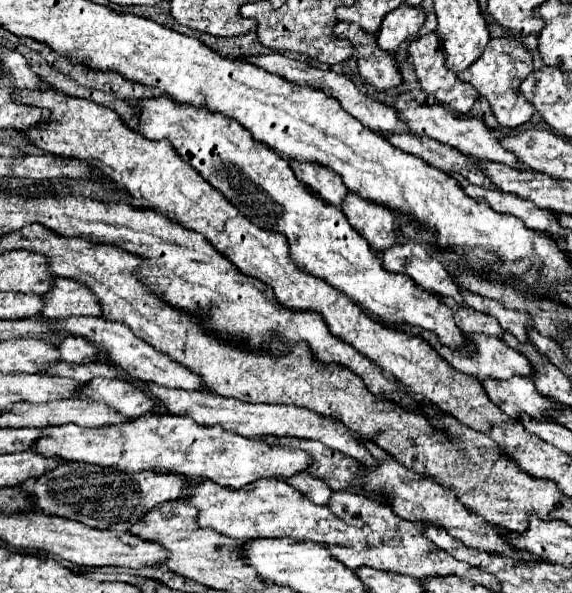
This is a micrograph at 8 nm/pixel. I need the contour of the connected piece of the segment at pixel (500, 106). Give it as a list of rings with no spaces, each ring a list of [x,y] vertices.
[[[497,37],[497,39],[491,39],[487,43],[483,55],[471,67],[457,73],[457,77],[471,83],[479,91],[479,95],[491,103],[491,109],[493,109],[499,125],[517,129],[517,127],[525,125],[531,119],[531,115],[535,113],[535,107],[525,97],[519,95],[519,85],[529,73],[533,73],[531,51],[515,37]]]

